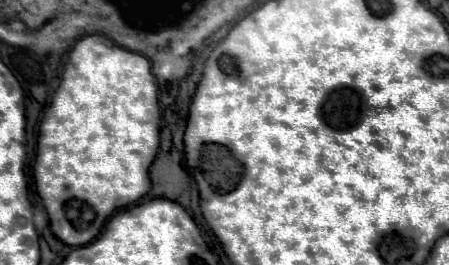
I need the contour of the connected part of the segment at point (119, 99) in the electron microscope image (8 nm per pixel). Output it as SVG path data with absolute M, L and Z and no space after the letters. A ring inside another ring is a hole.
M96 34L78 40L70 52L52 104L40 122L38 156L34 164L38 194L44 200L56 238L68 246L86 246L102 232L114 210L138 202L150 190L148 168L158 152L158 144L158 86L150 72L150 62L140 54L104 44Z

